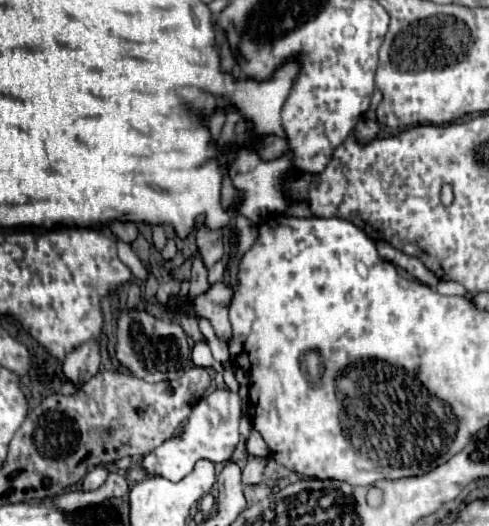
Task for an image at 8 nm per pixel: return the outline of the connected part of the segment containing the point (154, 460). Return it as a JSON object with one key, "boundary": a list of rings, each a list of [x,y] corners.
{"boundary":[[[217,389],[201,399],[197,407],[193,407],[189,419],[183,423],[181,435],[175,435],[161,443],[157,449],[147,453],[141,459],[141,467],[147,471],[147,475],[157,475],[163,479],[169,479],[173,483],[181,481],[185,475],[189,475],[197,461],[207,459],[211,463],[227,463],[239,445],[239,419],[241,419],[241,405],[239,397],[231,391]]]}

